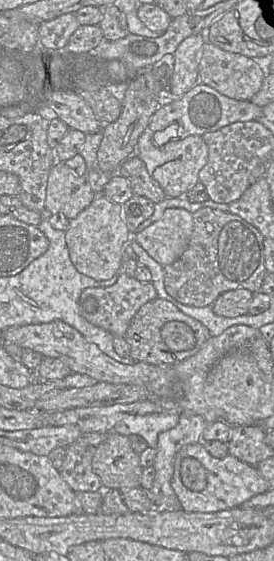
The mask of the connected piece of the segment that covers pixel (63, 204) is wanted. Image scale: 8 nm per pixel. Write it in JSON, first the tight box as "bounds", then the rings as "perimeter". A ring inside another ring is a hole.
{"bounds":[45,161,95,220],"perimeter":[[[56,161],[46,188],[45,211],[47,215],[63,213],[69,220],[76,218],[95,199],[85,176],[78,175],[65,162]]]}

